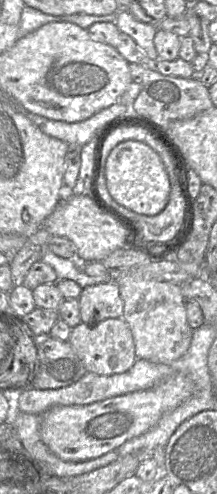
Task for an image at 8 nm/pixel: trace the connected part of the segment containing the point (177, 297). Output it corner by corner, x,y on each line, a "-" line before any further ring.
109,270
111,281
119,287
123,300
123,319
128,324
138,359
169,364
181,358
189,349
193,329
186,315
186,301
181,286
156,280
145,280
136,271

